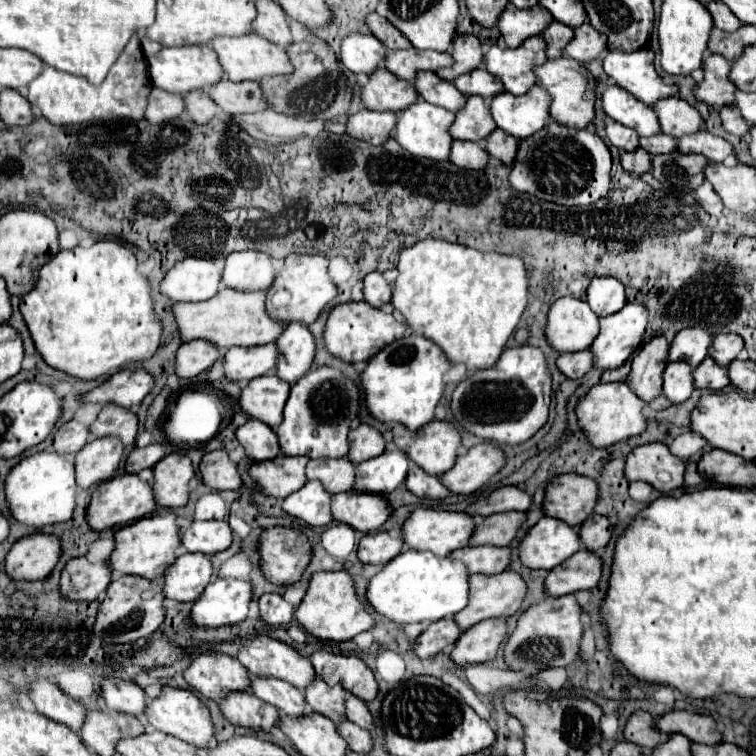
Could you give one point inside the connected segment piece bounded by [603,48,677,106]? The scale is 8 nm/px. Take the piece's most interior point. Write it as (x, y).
(634, 71)

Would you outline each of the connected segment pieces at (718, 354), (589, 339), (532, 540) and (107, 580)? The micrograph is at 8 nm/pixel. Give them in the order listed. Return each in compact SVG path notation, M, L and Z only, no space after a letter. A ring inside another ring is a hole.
M717 334L713 338L713 348L709 348L709 356L717 360L721 366L729 366L745 348L745 342L737 334Z
M559 298L547 314L547 340L559 352L587 350L599 334L599 316L579 298Z
M543 516L519 546L521 562L529 568L543 570L553 570L579 550L581 538L577 528L549 516Z
M85 556L67 562L61 572L61 594L69 600L101 600L111 584L109 560L89 562Z

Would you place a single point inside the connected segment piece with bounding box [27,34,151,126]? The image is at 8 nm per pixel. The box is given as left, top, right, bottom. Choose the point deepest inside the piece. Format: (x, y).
(62, 99)

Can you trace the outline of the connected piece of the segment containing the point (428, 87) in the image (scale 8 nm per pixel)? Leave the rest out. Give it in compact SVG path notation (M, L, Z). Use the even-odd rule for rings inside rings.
M417 72L413 86L423 100L427 100L429 104L437 104L449 112L457 112L457 108L465 104L465 96L457 92L453 82L441 80L435 72Z

